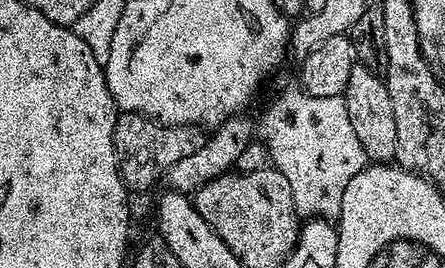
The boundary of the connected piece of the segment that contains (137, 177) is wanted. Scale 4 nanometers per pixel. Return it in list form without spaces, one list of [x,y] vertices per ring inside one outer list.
[[[118,113],[115,120],[113,143],[117,167],[126,191],[149,190],[157,181],[168,175],[171,164],[199,152],[207,141],[207,134],[200,126],[164,126],[162,122],[152,122],[141,114]]]

